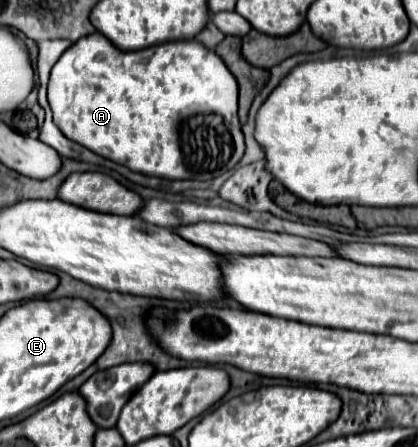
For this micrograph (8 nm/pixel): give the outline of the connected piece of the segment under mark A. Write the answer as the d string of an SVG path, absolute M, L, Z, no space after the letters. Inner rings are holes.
M101 33L81 37L51 69L49 105L53 121L65 137L145 175L211 181L233 169L245 151L237 117L237 81L221 57L195 39L169 41L143 51L121 51ZM145 55L149 61L141 63Z

